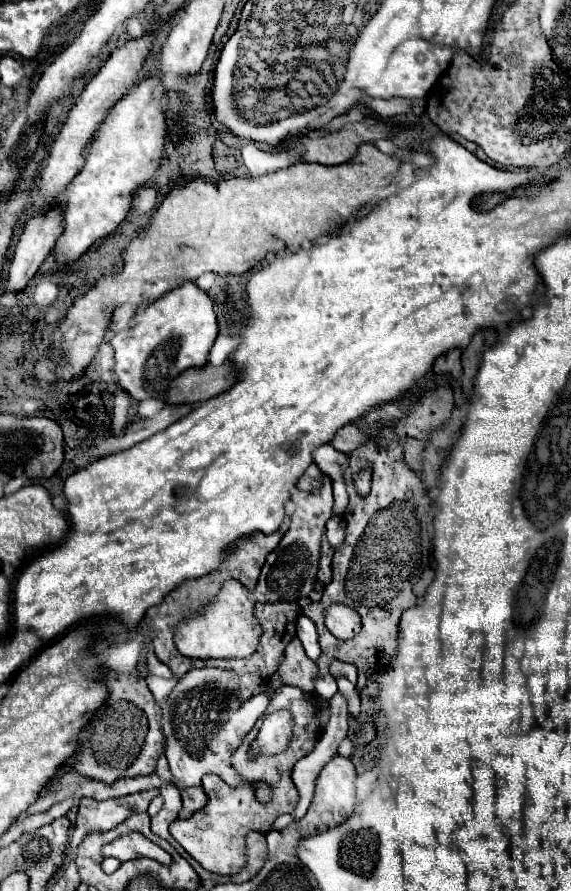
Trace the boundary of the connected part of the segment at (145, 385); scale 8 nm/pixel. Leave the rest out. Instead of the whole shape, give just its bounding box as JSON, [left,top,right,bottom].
[109,281,219,401]

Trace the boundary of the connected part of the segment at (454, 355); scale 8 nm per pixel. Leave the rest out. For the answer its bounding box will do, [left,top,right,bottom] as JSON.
[433,349,461,377]

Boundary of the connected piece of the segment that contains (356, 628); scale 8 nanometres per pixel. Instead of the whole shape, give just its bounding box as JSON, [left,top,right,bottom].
[325,603,361,639]

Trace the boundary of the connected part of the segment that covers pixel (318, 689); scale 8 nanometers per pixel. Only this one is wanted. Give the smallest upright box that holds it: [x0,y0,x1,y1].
[315,673,337,701]

